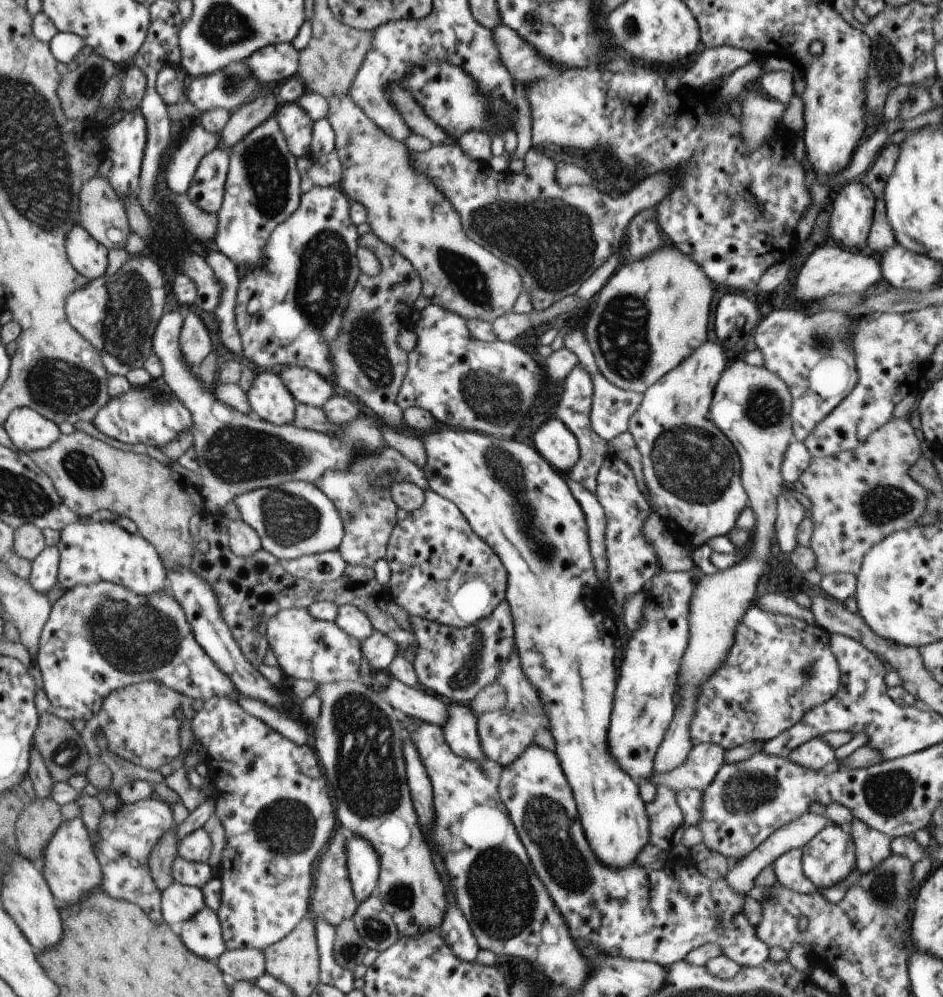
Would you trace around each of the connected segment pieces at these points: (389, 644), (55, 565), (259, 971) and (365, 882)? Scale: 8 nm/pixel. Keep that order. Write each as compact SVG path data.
M374 631L361 643L361 658L370 664L373 672L387 671L398 654L398 644L386 634Z
M48 546L34 558L31 564L30 578L27 578L34 590L42 593L54 586L60 568L60 552L57 546Z
M226 949L218 966L234 980L255 981L266 972L264 951L256 949Z
M346 834L346 862L354 898L361 903L376 893L380 876L380 858L358 834Z

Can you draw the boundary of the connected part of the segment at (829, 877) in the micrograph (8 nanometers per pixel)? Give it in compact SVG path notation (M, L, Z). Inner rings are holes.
M830 822L802 850L802 865L804 874L814 883L816 888L832 888L844 882L856 866L856 846L849 832Z

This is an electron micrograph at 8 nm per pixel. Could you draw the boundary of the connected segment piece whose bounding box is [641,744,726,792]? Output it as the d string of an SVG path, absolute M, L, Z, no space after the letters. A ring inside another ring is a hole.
M698 744L692 746L686 762L670 772L652 772L649 779L641 782L650 782L654 786L666 786L670 790L694 789L704 792L707 786L712 784L722 765L724 765L724 754L726 750L718 744Z

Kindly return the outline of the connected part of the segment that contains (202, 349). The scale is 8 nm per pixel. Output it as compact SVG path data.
M188 312L184 318L182 349L184 358L187 359L188 364L194 366L195 370L202 364L206 354L210 354L212 350L212 342L206 326L192 312Z

